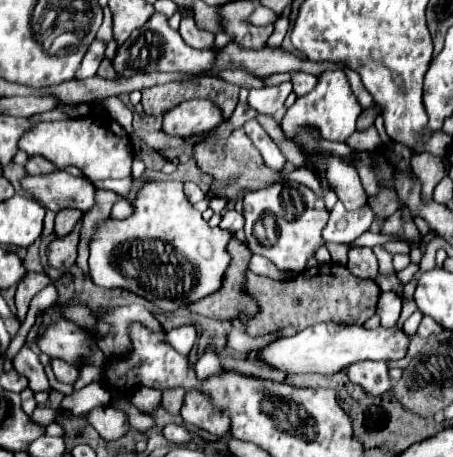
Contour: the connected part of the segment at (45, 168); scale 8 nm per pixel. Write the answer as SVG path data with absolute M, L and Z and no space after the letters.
M31 156L29 164L27 164L25 168L27 168L27 172L33 174L33 176L39 176L39 174L51 174L51 172L57 170L57 166L55 166L53 162L49 162L49 160L45 160L45 158L37 158L37 156Z

